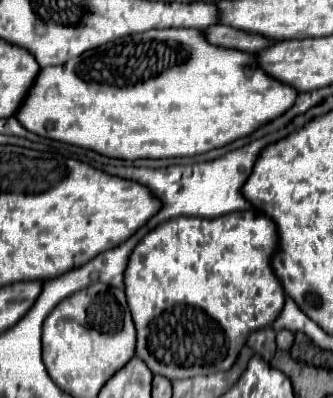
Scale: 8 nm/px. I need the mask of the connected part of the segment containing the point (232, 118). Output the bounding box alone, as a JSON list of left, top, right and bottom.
[16,28,296,160]

